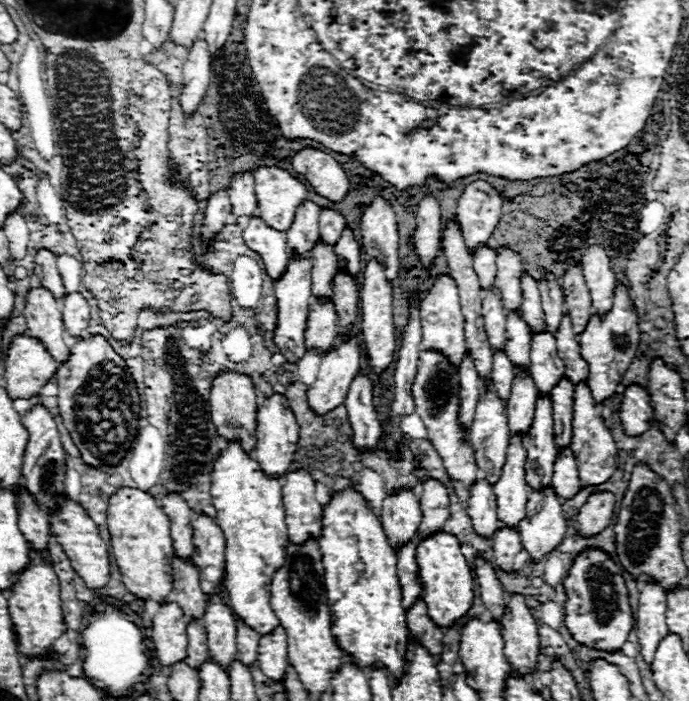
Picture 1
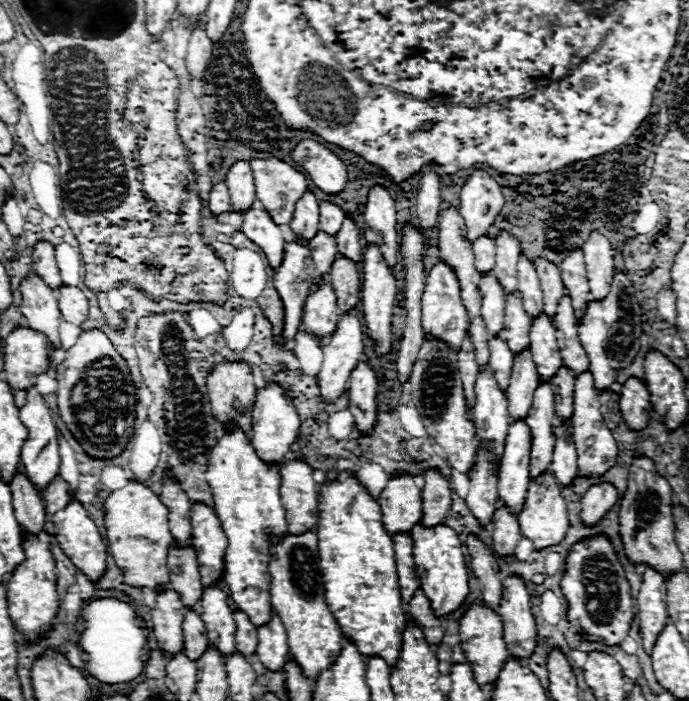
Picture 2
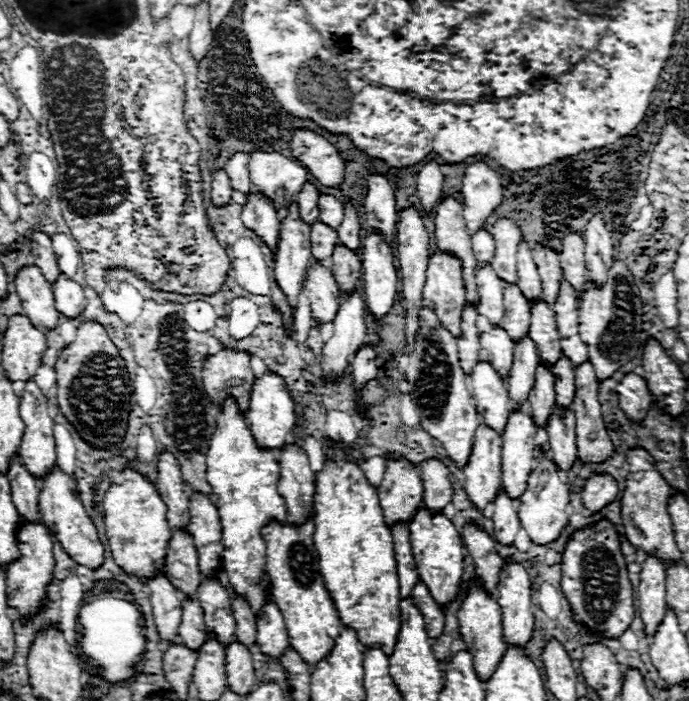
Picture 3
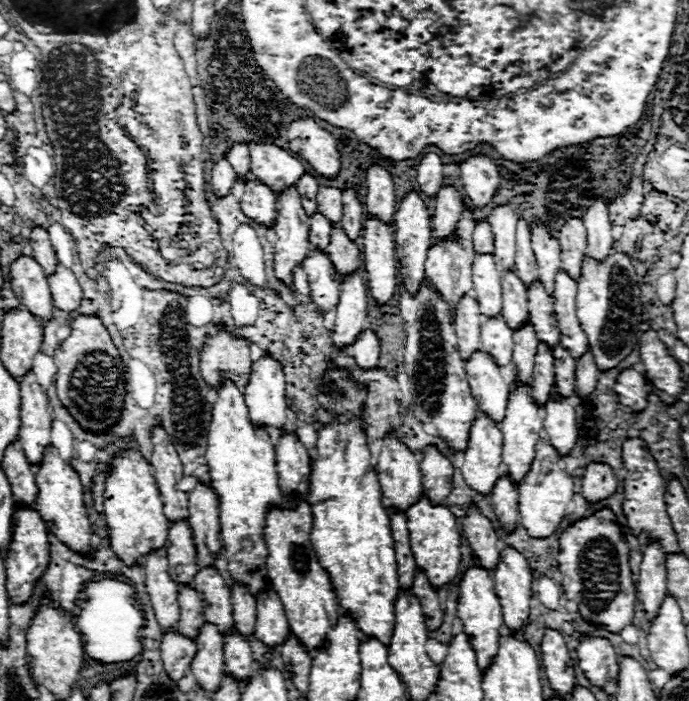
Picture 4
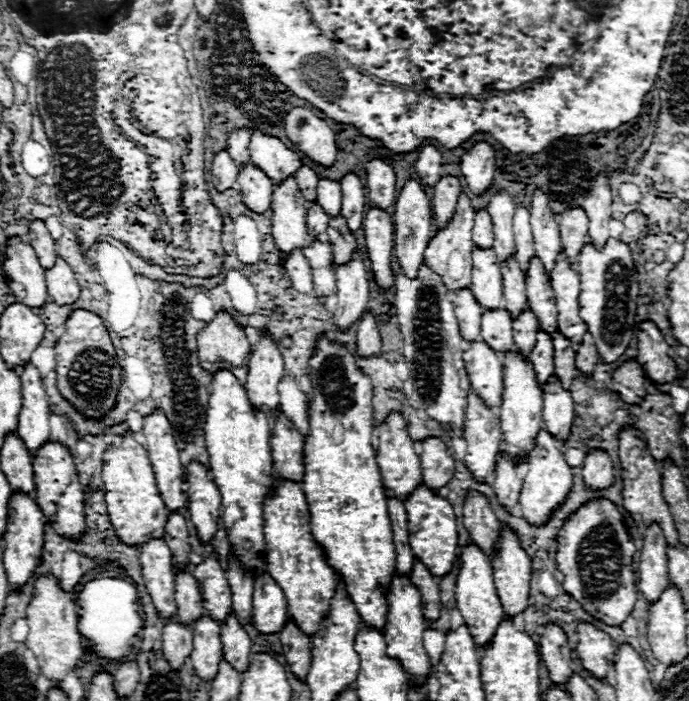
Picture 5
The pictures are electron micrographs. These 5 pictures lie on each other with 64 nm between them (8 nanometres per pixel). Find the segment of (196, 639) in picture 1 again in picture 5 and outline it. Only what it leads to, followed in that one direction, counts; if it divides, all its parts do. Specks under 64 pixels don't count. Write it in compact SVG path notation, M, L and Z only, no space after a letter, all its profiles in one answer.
M190 570L176 574L176 606L178 618L184 622L184 626L192 626L196 620L200 620L200 616L206 614L202 608L198 582Z

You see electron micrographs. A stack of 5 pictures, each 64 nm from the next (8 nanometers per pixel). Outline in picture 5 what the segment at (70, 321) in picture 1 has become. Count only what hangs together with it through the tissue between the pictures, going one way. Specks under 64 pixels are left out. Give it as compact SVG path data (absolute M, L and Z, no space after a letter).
M56 258L56 264L46 270L46 284L52 302L56 302L58 306L70 306L80 296L78 280L64 258Z

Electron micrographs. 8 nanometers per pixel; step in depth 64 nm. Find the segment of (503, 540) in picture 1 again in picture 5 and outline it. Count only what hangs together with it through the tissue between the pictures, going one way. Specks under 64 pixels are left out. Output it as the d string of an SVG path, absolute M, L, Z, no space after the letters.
M506 454L498 456L496 464L496 480L492 482L492 488L496 492L498 502L510 512L518 506L518 496L522 490L522 478L516 474L516 464L506 458Z

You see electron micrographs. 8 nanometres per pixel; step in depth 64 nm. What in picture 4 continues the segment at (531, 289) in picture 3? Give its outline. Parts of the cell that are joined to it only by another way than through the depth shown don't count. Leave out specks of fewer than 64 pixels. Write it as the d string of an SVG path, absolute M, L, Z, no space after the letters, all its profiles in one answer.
M522 218L518 220L518 226L516 226L516 274L520 274L524 288L528 288L532 282L538 280L536 258L530 246L530 232Z

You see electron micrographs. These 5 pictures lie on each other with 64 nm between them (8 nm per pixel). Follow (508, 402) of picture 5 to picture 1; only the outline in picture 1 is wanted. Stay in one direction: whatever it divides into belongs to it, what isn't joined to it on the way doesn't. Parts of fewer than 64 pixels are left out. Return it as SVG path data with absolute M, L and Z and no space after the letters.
M518 436L510 438L506 464L502 468L502 476L494 486L496 504L498 504L498 520L500 526L518 528L520 518L524 518L524 506L528 500L528 484L524 474L526 448Z

